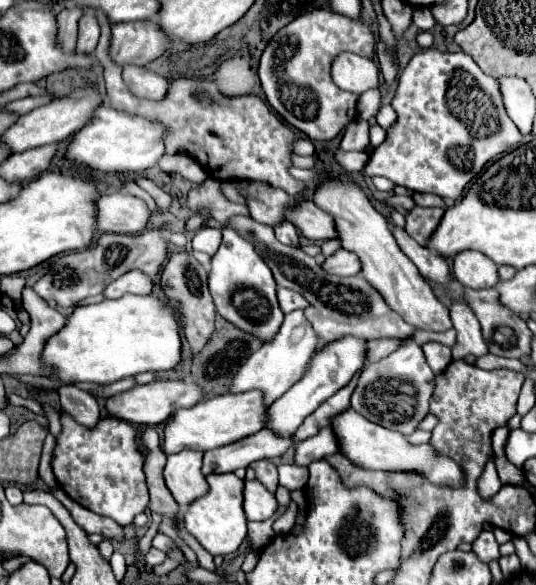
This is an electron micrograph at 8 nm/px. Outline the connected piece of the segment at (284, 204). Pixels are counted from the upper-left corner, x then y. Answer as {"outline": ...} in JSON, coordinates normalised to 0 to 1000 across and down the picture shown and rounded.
{"outline":[[[440,311],[463,345],[466,356],[466,369],[496,386],[511,383],[526,383],[526,376],[534,376],[534,356],[545,356],[545,342],[530,325],[507,321],[500,315],[489,311]]]}

